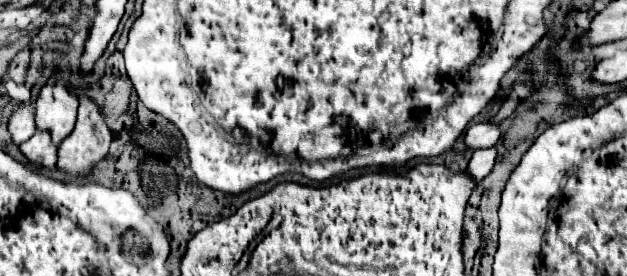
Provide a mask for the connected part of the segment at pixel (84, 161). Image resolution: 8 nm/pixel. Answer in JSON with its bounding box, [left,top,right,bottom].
[58,96,112,176]

